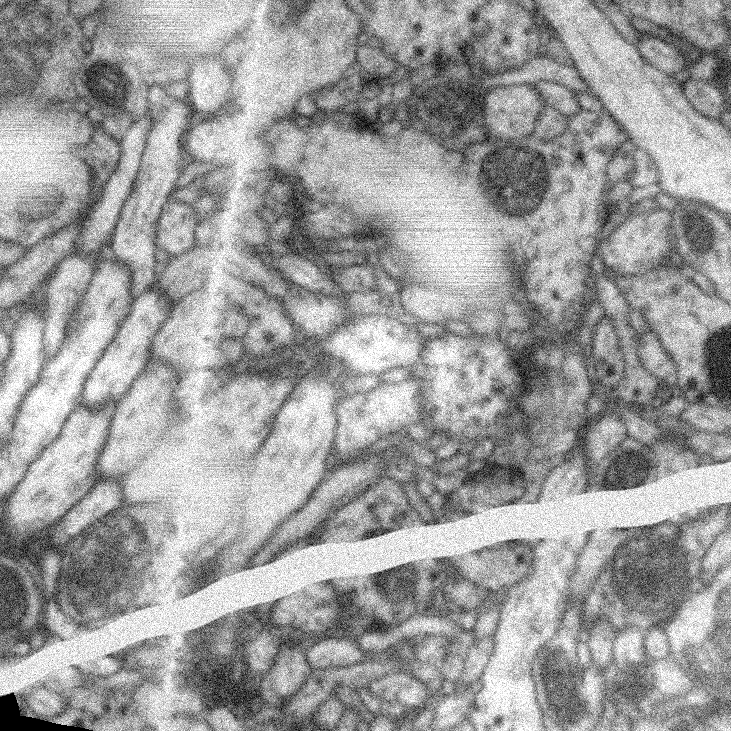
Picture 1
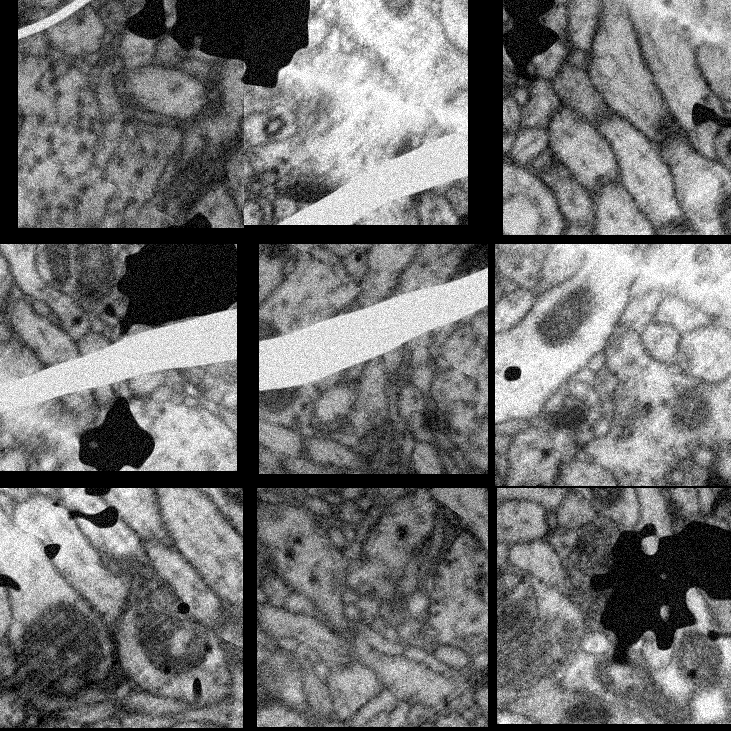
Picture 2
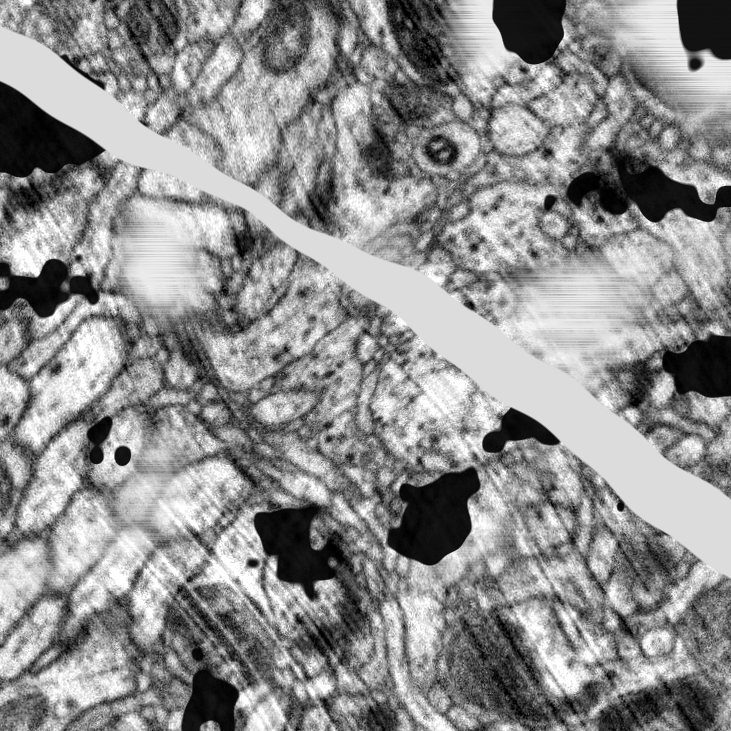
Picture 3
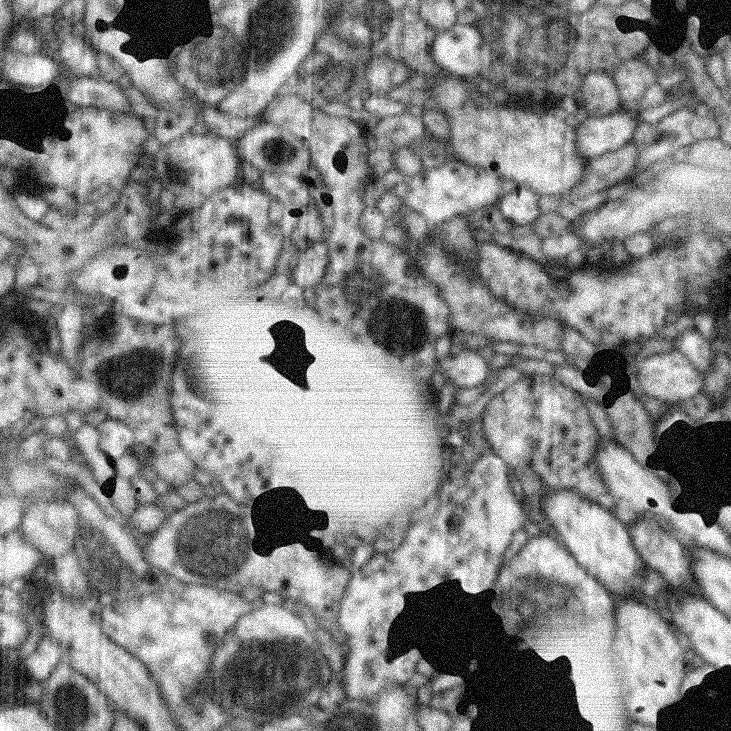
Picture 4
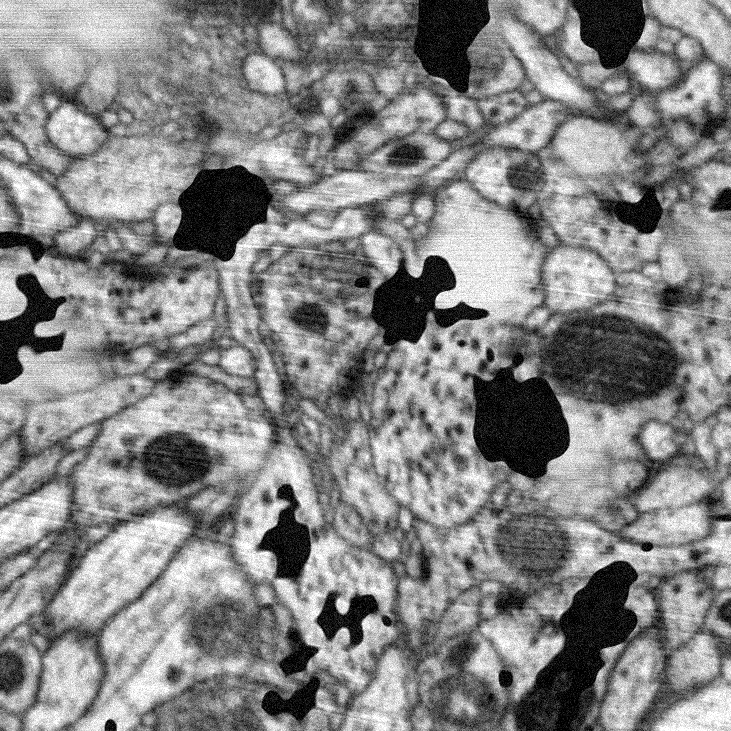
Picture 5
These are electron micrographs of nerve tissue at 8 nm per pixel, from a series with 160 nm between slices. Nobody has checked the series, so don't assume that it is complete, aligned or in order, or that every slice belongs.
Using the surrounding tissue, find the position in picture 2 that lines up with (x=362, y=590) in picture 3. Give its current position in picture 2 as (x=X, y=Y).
(x=406, y=614)

